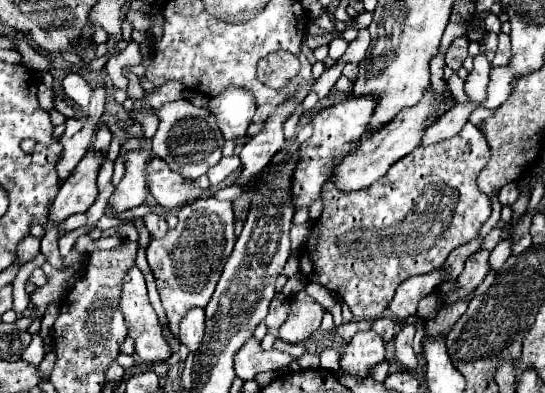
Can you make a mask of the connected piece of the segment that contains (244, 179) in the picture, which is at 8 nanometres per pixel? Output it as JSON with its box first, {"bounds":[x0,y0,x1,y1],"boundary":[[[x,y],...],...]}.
{"bounds":[237,80,315,184],"boundary":[[[305,80],[297,86],[297,92],[289,96],[285,102],[281,102],[271,114],[269,120],[265,120],[263,128],[249,138],[249,142],[239,152],[239,158],[243,162],[243,170],[237,176],[237,184],[247,184],[259,176],[259,172],[269,164],[273,154],[281,150],[285,138],[283,138],[283,124],[285,120],[295,112],[295,108],[303,102],[303,98],[309,94],[309,88],[315,80]]]}

